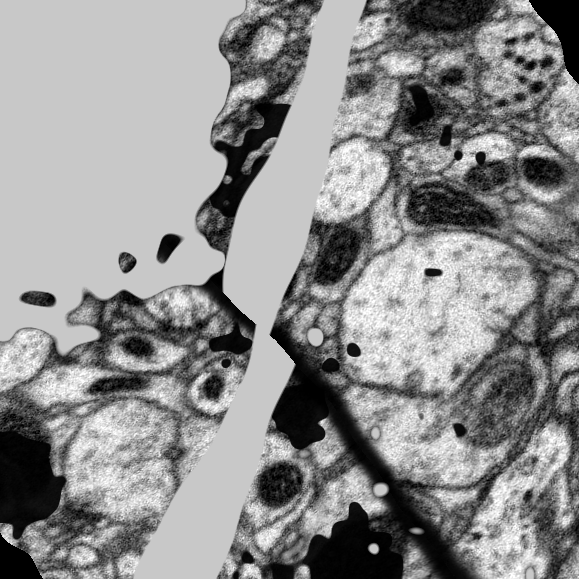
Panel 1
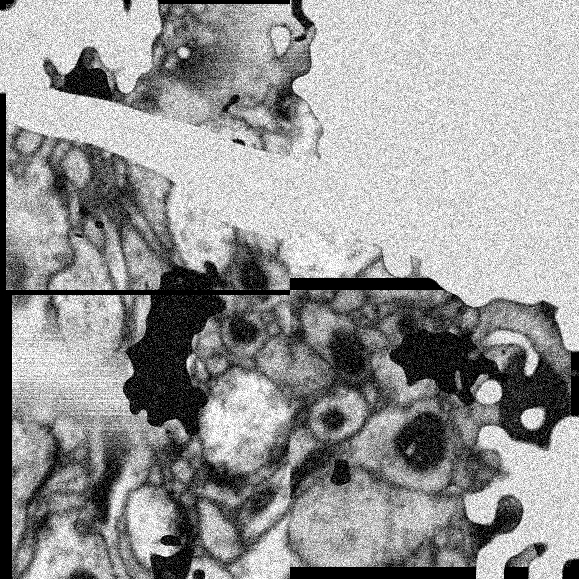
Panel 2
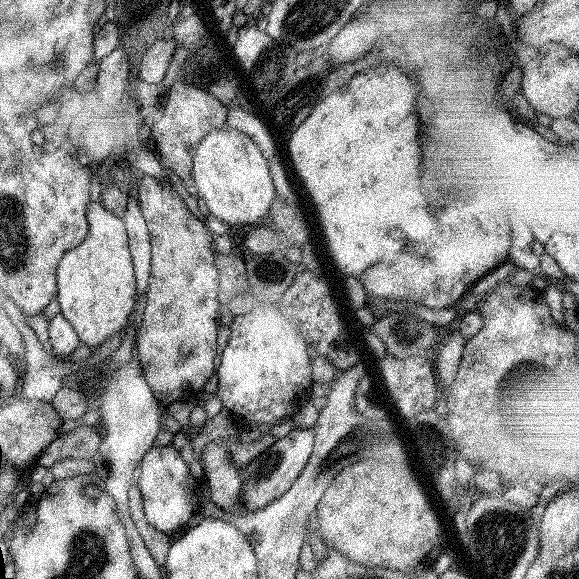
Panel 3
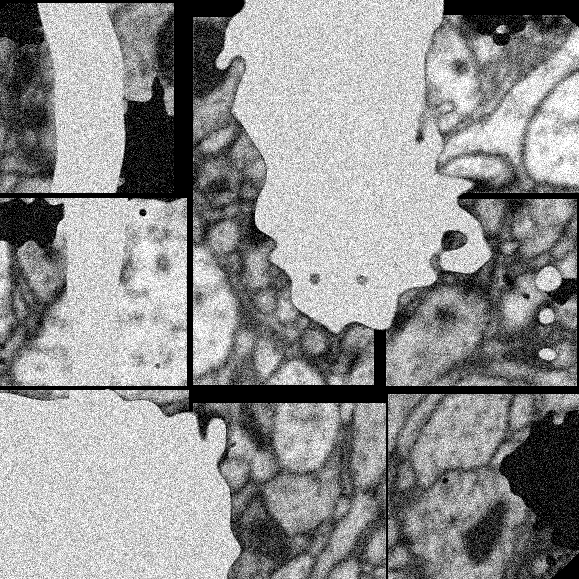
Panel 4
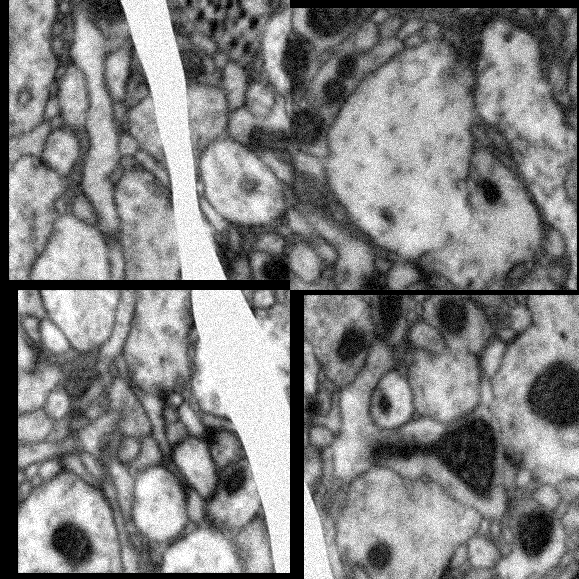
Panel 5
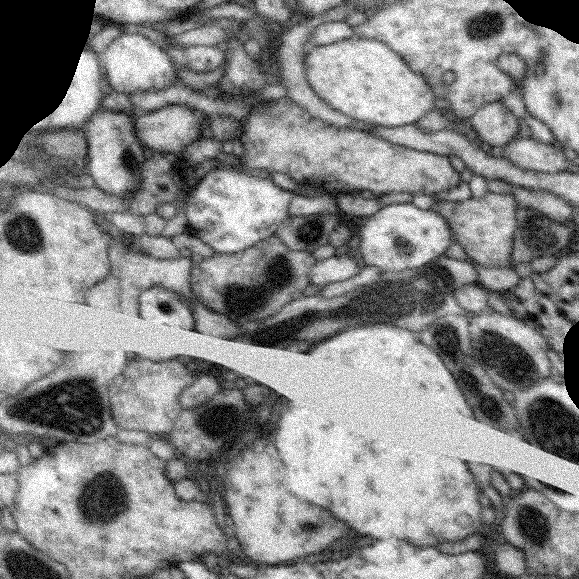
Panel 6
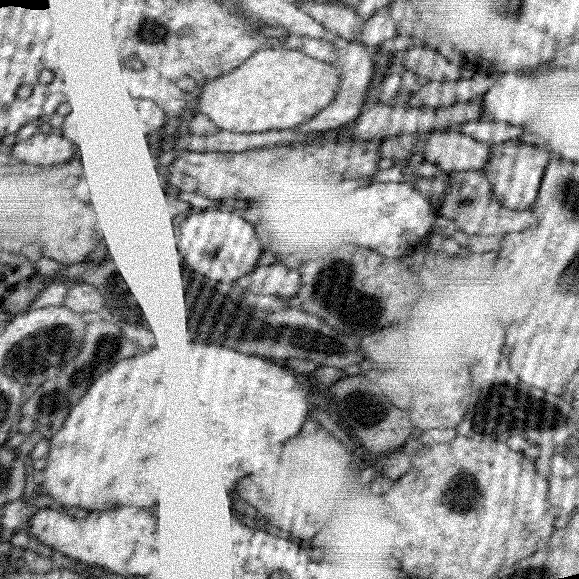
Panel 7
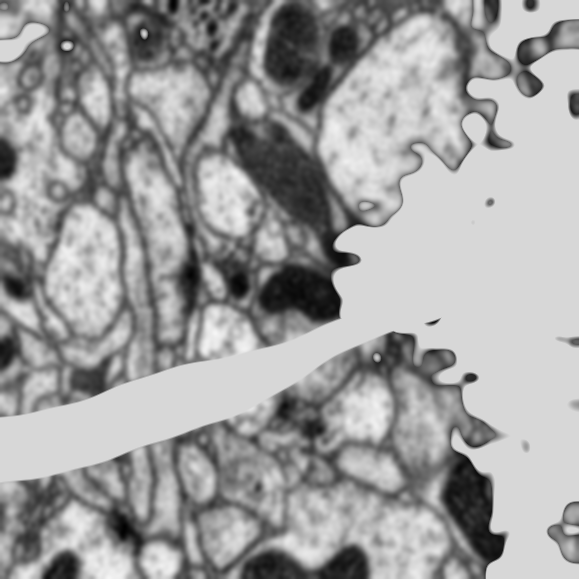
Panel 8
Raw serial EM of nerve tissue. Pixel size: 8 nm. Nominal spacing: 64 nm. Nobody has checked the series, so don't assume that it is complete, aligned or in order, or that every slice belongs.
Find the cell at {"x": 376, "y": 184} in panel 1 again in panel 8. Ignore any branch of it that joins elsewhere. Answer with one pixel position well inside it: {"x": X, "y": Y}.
{"x": 228, "y": 200}

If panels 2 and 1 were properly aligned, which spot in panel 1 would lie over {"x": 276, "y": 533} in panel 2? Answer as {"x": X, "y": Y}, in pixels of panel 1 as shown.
{"x": 99, "y": 374}

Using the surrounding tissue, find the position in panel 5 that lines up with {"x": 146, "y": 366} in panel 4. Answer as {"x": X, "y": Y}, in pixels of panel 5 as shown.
{"x": 378, "y": 132}

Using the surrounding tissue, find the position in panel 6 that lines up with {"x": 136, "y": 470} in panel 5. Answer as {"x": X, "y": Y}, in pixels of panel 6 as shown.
{"x": 181, "y": 59}

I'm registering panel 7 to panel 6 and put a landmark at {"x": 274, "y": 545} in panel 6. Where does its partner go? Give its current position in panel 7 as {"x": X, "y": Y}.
{"x": 292, "y": 518}

